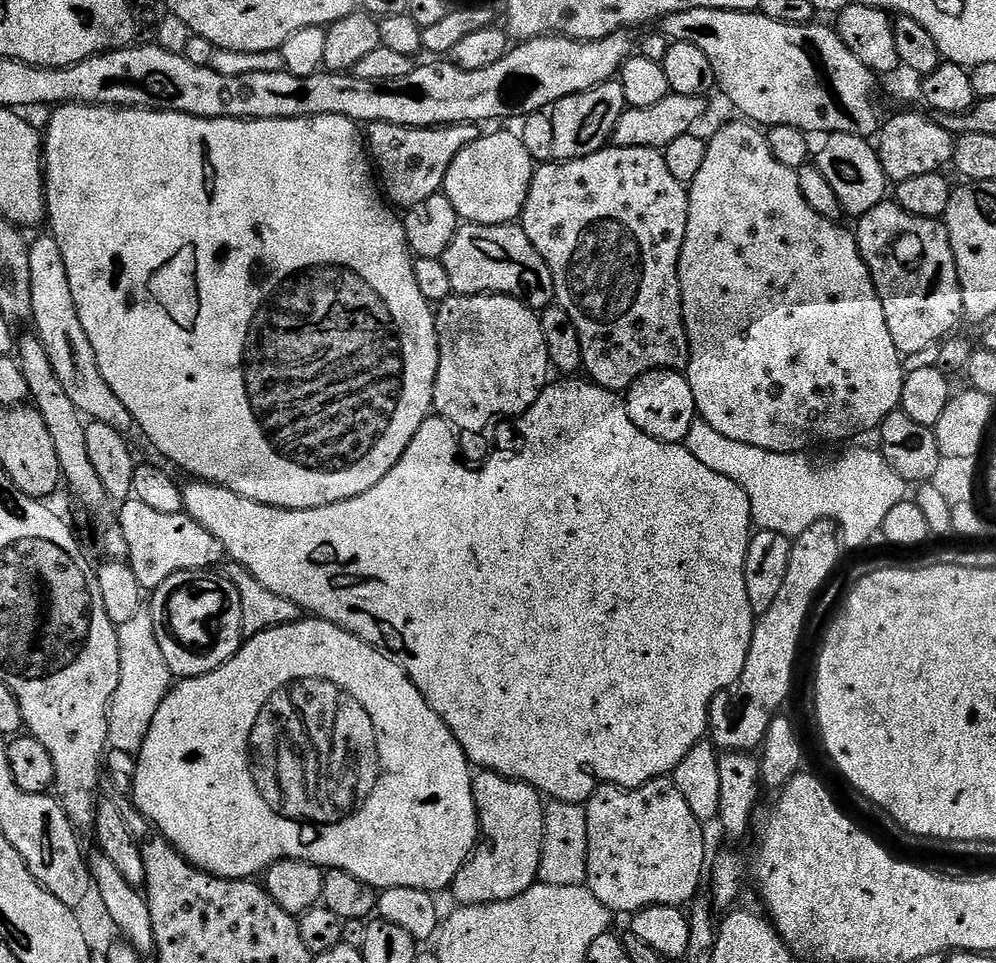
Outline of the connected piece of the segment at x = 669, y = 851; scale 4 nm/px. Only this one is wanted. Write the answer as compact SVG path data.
M671 779L652 780L649 784L643 784L641 788L629 789L620 788L616 784L600 784L593 792L592 797L587 800L586 807L588 810L588 882L586 886L592 891L594 898L598 898L598 902L602 902L602 906L606 906L609 912L613 914L619 914L619 912L635 914L650 906L680 908L690 905L697 898L701 891L699 889L700 879L703 876L705 879L706 876L706 860L704 864L705 825L698 818L694 818L690 806L686 806L686 798L682 798L682 794L678 794L675 783Z

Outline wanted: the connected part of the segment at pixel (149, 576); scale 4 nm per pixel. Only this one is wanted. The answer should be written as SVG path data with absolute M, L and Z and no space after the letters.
M129 498L119 505L118 519L122 526L122 534L126 534L126 546L128 554L126 563L134 570L134 578L138 578L141 589L155 590L179 572L202 572L215 569L216 563L225 559L226 553L222 542L206 530L187 512L178 514L161 514L159 510L153 510Z

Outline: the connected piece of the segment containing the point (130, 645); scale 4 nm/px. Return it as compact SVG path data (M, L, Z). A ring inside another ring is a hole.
M140 611L130 622L119 625L118 642L120 643L120 677L118 690L114 690L112 704L108 707L108 743L111 750L126 750L139 753L142 742L146 742L146 734L150 730L150 722L154 722L154 714L158 714L158 706L162 706L162 698L172 689L174 677L170 666L166 666L166 658L162 658L162 646L158 646L158 638L154 634L154 622L147 611Z

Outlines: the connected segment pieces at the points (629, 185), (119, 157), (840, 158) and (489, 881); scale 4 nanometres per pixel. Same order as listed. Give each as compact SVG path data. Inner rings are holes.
M605 146L594 154L577 160L549 162L539 165L532 173L532 185L524 203L522 227L530 238L534 250L542 254L550 274L554 278L554 300L559 308L570 314L570 322L578 330L578 338L582 342L582 365L587 379L591 383L609 388L617 394L631 388L639 376L653 372L656 368L684 370L688 366L688 335L684 325L684 307L682 306L682 290L680 289L680 255L686 238L686 222L688 221L688 188L674 174L670 174L666 166L666 158L659 148L617 148Z
M61 104L53 112L56 113L48 120L48 133L45 131L42 136L44 198L46 220L49 225L52 223L50 235L58 242L58 250L62 250L62 262L66 262L66 278L70 278L70 294L74 294L74 306L78 310L78 318L82 318L82 330L86 330L86 338L90 338L90 346L94 346L98 370L102 370L106 386L110 386L110 390L118 394L118 402L122 402L122 406L130 410L133 425L137 429L140 427L141 434L170 463L189 472L189 477L217 484L226 490L234 490L234 494L242 494L242 498L250 498L254 502L275 508L321 508L349 500L358 494L366 494L366 490L382 482L382 478L386 478L388 471L402 458L414 434L418 434L418 426L422 426L422 422L433 411L432 395L438 374L440 343L433 305L422 298L422 290L418 290L418 282L414 279L414 256L408 247L404 221L393 211L378 187L374 165L366 151L366 140L356 121L347 120L344 116L307 116L297 120L211 120L181 112L154 112L150 108L105 108L90 104Z
M841 132L829 135L825 140L828 141L825 142L824 149L820 152L818 166L826 182L834 186L834 194L838 194L841 209L847 215L849 212L853 218L859 218L870 210L874 210L874 206L885 203L887 196L884 195L887 192L889 195L890 181L888 175L882 170L882 162L877 149L873 145L871 148L868 145L871 143L863 136L851 136Z
M477 771L472 777L472 789L474 790L474 802L476 803L476 811L480 813L480 835L482 839L477 843L476 851L473 852L471 858L462 866L462 870L454 878L450 895L457 901L457 905L466 904L493 904L494 902L506 902L510 898L518 898L518 894L522 894L526 890L530 890L533 884L537 883L540 874L540 859L542 858L542 846L544 845L544 810L546 807L545 797L534 786L523 784L521 780L511 780L497 772Z

